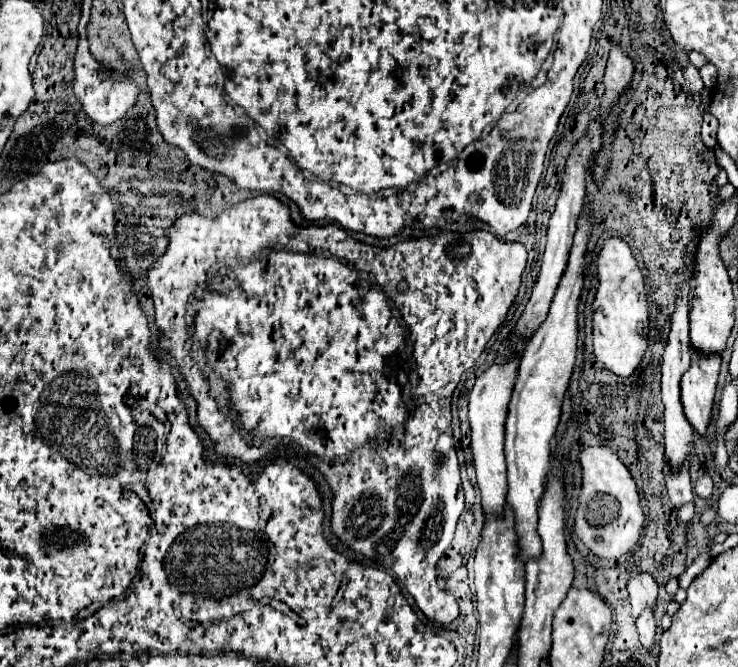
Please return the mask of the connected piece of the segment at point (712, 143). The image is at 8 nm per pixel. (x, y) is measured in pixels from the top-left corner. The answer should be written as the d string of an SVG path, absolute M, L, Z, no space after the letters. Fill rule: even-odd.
M706 114L706 116L704 116L704 124L702 124L702 142L704 142L706 148L712 150L712 152L714 152L714 148L718 146L716 130L718 130L718 122L714 120L712 114Z

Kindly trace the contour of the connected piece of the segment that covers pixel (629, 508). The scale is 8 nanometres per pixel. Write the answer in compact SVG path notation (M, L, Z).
M586 446L580 450L578 460L582 466L582 488L574 518L574 534L596 556L620 558L634 548L644 524L638 488L628 468L608 446Z

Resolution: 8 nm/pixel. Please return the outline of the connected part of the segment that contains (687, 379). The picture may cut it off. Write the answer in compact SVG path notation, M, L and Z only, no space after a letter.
M690 346L690 360L690 368L680 380L680 400L694 430L706 434L720 372L720 354L702 356L702 352Z

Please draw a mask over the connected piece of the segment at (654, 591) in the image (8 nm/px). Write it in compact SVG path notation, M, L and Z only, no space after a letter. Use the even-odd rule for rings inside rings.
M636 572L628 584L626 590L630 594L630 606L632 606L632 614L634 618L646 608L646 606L654 606L656 596L658 596L658 584L654 580L654 576L650 572Z

